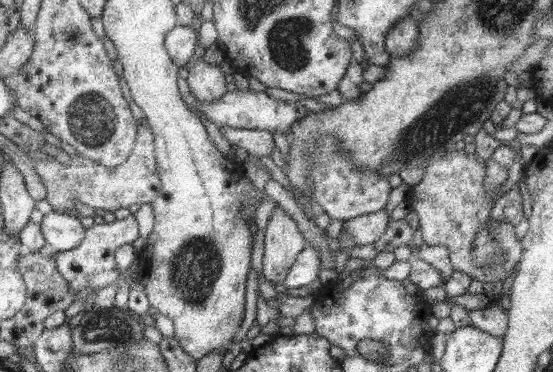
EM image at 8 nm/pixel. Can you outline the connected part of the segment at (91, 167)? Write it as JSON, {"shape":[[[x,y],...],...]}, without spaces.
{"shape":[[[136,120],[137,137],[128,159],[115,168],[93,162],[83,155],[75,155],[67,163],[47,161],[45,154],[34,160],[35,170],[46,186],[46,200],[54,211],[65,211],[74,208],[75,201],[93,208],[116,211],[129,208],[132,204],[152,203],[162,189],[158,177],[158,163],[154,153],[154,132],[147,120]]]}

